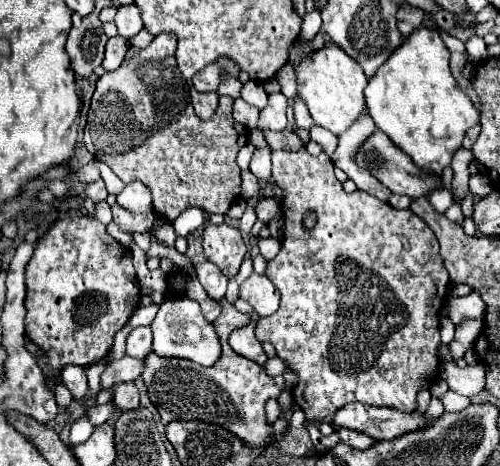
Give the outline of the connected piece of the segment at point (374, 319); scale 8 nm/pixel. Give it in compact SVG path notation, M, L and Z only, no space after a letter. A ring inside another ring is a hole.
M301 147L299 151L273 151L273 179L275 179L277 187L281 187L285 193L281 199L285 235L281 241L281 251L277 253L275 259L271 259L267 263L265 275L269 275L273 285L281 291L281 307L273 315L261 317L257 321L255 335L259 341L273 343L277 349L277 357L281 357L285 361L287 369L297 375L297 385L293 389L295 403L303 409L307 421L323 421L323 419L331 417L337 409L341 409L343 405L353 403L353 401L375 405L375 407L391 407L391 409L397 409L403 413L413 413L417 409L417 401L415 401L417 393L421 389L429 389L433 385L433 381L439 377L439 367L443 363L441 355L439 355L439 347L441 347L441 339L439 339L441 313L439 311L443 311L443 307L447 305L449 275L447 275L443 259L439 255L439 243L437 243L433 231L429 229L429 225L425 225L425 221L421 217L417 217L409 209L407 211L393 209L391 205L377 201L373 195L363 193L359 189L353 193L345 193L341 183L333 175L333 163L331 163L329 155L325 155L325 153L321 153L319 157L313 157L307 153L305 147ZM309 211L315 211L315 215L317 215L317 223L311 229L303 225L303 217Z

